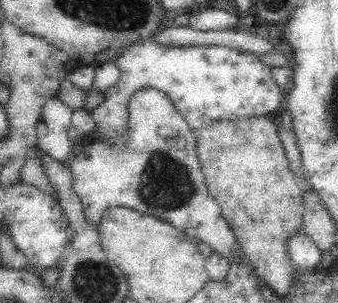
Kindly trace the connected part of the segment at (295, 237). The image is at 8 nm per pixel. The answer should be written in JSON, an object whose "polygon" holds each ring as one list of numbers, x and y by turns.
{"polygon":[[304,231,293,234,286,243,289,260,301,272,312,272,322,258,322,250]]}

